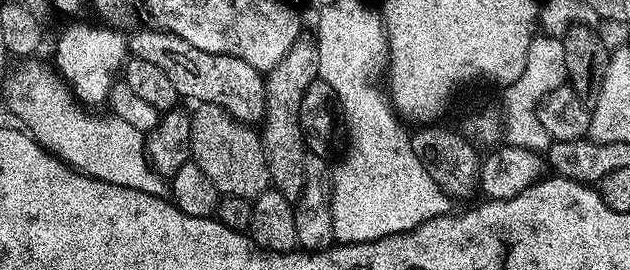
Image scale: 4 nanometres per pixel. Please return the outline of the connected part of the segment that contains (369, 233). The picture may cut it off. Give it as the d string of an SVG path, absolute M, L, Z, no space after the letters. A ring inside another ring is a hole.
M381 90L378 95L371 95L371 99L367 99L367 107L355 107L355 111L347 111L343 114L343 121L345 124L346 134L351 135L351 152L347 155L347 160L340 165L339 168L334 168L333 182L331 184L331 212L333 213L333 233L336 240L340 244L344 243L372 243L378 239L384 239L390 235L400 235L406 231L412 231L417 225L421 225L430 219L436 219L439 216L446 216L452 210L451 203L453 203L452 196L448 195L437 185L437 181L433 181L433 177L429 177L429 173L425 173L425 165L421 165L421 161L417 161L417 153L413 153L411 148L411 136L408 128L403 128L400 116L387 115L387 108L392 104L383 107L383 102L388 100L388 96Z

